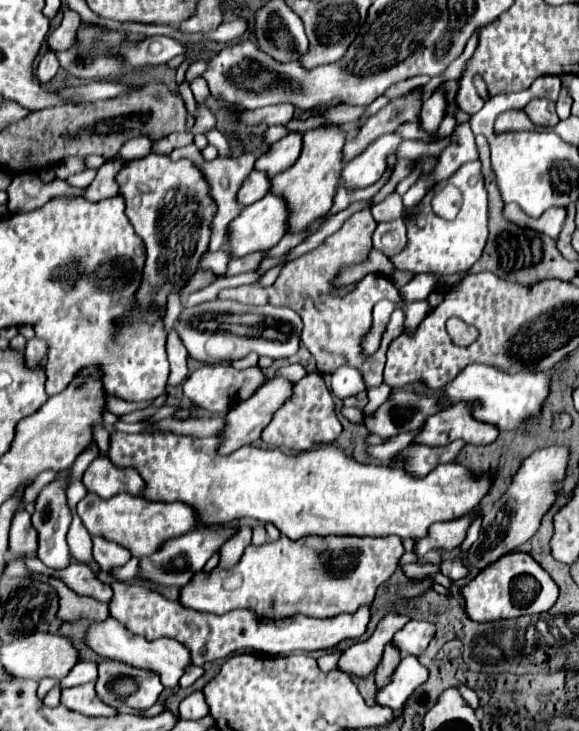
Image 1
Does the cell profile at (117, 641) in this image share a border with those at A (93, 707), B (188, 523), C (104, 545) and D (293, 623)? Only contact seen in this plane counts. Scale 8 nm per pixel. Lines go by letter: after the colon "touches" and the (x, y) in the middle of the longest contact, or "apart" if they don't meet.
A: apart
B: apart
C: apart
D: touches (152, 639)

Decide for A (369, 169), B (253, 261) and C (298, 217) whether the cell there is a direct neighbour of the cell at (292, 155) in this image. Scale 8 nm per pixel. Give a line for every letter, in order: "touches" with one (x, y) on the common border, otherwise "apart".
A: apart
B: apart
C: touches (295, 160)

